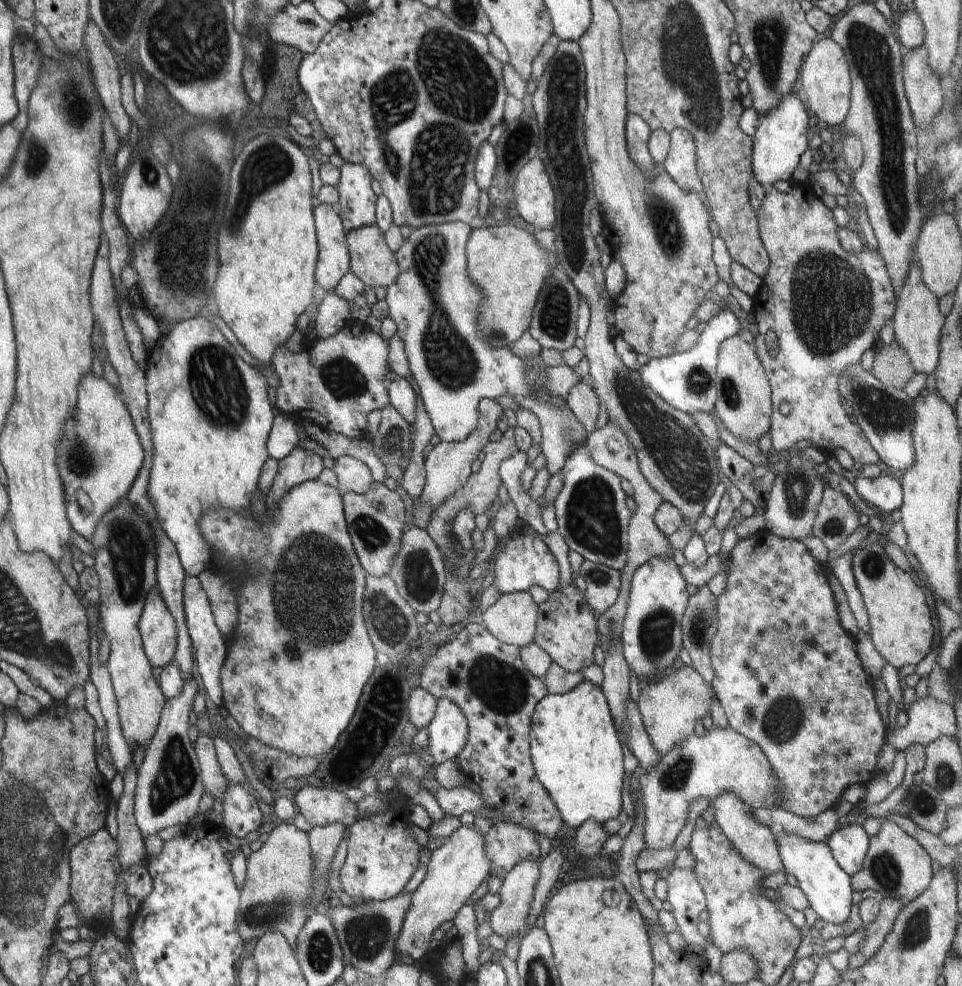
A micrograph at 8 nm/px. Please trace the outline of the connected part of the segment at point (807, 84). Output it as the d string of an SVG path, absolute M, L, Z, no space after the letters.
M822 38L812 45L800 69L800 82L804 98L808 98L807 107L818 116L820 125L842 126L850 112L852 84L848 60L832 38Z

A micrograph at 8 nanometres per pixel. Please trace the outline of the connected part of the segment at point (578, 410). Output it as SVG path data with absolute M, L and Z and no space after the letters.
M583 380L580 384L576 384L565 398L568 408L572 414L582 422L582 426L586 428L586 434L592 434L596 428L600 406L599 398L595 390L586 384Z

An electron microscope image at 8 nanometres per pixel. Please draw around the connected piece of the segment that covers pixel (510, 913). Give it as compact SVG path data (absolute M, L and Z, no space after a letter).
M519 860L518 864L506 874L500 888L500 904L489 915L489 923L492 931L502 937L506 942L510 938L520 938L520 942L525 934L533 927L528 924L528 910L534 898L536 883L540 878L540 866L535 860Z

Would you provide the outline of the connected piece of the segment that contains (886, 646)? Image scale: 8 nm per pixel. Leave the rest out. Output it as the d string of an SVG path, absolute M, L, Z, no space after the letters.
M868 542L854 549L852 574L862 594L869 616L871 639L882 658L894 668L902 670L908 664L924 660L934 640L930 607L924 593L910 573L900 570L882 548L882 542Z

